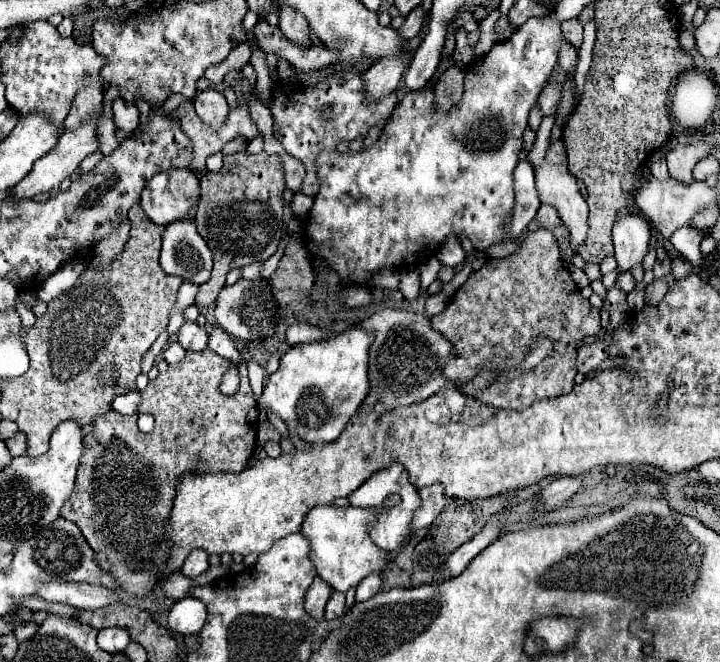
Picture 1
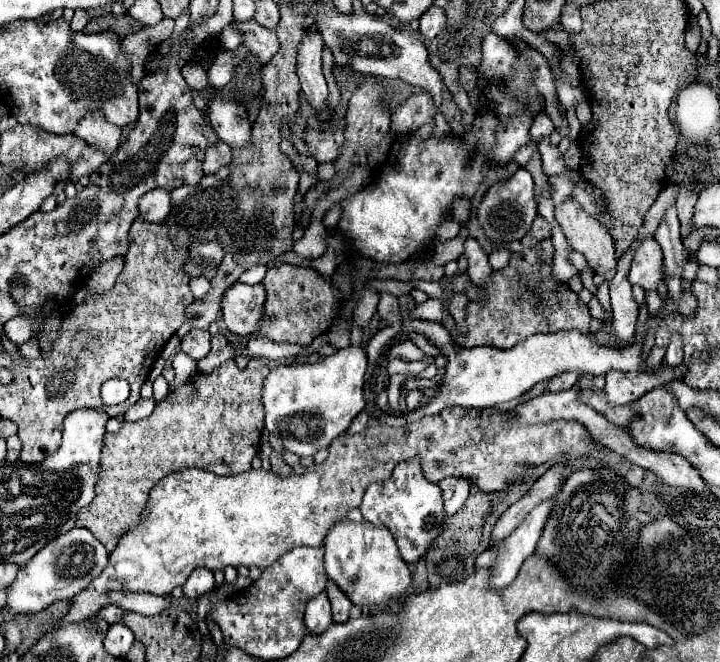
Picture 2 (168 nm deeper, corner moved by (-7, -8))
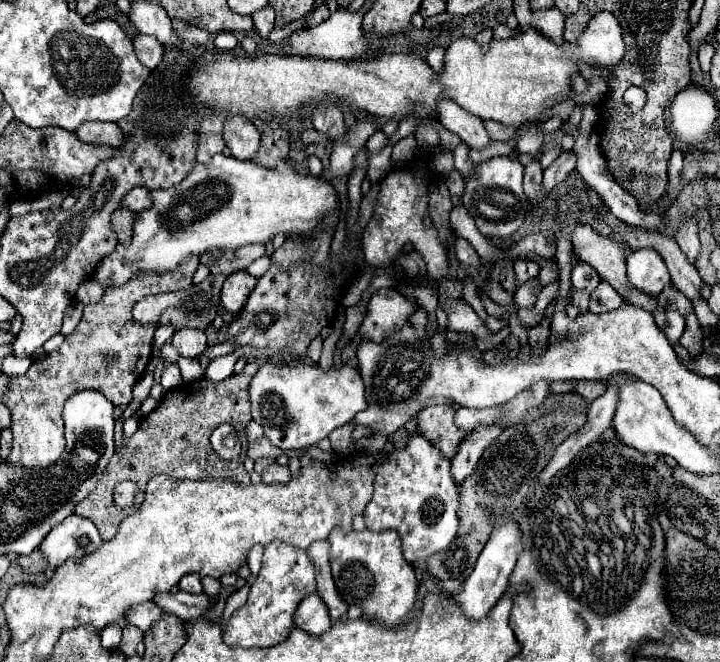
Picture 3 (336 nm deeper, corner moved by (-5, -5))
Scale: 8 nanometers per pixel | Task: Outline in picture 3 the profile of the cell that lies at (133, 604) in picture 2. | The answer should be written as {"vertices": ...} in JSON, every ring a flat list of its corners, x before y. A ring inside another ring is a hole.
{"vertices":[[163,593,163,595,155,595,153,603,163,609,165,613,173,613,179,615,181,619,189,621,189,619,197,619,201,615,205,615,211,607,211,597,203,595,191,595,191,593]]}

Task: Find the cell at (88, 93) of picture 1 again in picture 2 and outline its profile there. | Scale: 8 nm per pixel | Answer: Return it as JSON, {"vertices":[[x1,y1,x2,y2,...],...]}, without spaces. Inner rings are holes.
{"vertices":[[91,112,79,122,79,126,75,128,75,136,85,140,89,146,95,146,111,156,117,152,121,128,109,124,105,116,101,116,99,112]]}

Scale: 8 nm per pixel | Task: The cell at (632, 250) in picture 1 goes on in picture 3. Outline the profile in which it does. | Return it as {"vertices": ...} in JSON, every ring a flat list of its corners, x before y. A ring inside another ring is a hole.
{"vertices":[[639,249,627,257,627,277,637,289,653,297,671,283,665,261,653,249]]}

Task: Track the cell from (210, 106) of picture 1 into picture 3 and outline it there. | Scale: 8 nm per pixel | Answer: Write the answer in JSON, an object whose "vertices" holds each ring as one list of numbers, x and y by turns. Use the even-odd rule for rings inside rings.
{"vertices":[[229,115,225,119,223,139,235,159,251,159,259,149,261,133,245,115]]}

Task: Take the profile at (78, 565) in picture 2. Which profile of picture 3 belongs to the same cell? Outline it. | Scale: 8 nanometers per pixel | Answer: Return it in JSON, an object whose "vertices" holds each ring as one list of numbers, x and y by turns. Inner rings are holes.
{"vertices":[[69,515,47,539,43,539,39,551,45,559,45,575,53,573,67,559,81,561,85,555,95,553,101,547,101,535,97,527,79,515]]}

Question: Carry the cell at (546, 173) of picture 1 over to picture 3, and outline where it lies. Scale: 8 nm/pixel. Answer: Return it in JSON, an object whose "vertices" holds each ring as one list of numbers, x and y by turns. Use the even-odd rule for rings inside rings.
{"vertices":[[575,225,571,233,573,251,579,261,593,265,603,281,607,281,621,297,629,299,631,287,625,275,625,251,619,241,599,235,591,225]]}

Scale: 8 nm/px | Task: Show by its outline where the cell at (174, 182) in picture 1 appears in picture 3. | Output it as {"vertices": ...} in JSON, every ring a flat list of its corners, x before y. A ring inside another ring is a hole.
{"vertices":[[135,187,131,193,125,195,123,199,123,207,133,211,133,213,141,213,147,211,151,207,151,197,149,197,149,189,147,187]]}

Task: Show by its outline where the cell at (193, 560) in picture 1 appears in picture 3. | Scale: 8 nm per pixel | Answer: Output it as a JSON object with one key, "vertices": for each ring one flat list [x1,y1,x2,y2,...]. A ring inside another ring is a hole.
{"vertices":[[187,573,181,581,179,581,179,589,191,595,199,595,203,593,203,585,201,585,201,575,199,573]]}

